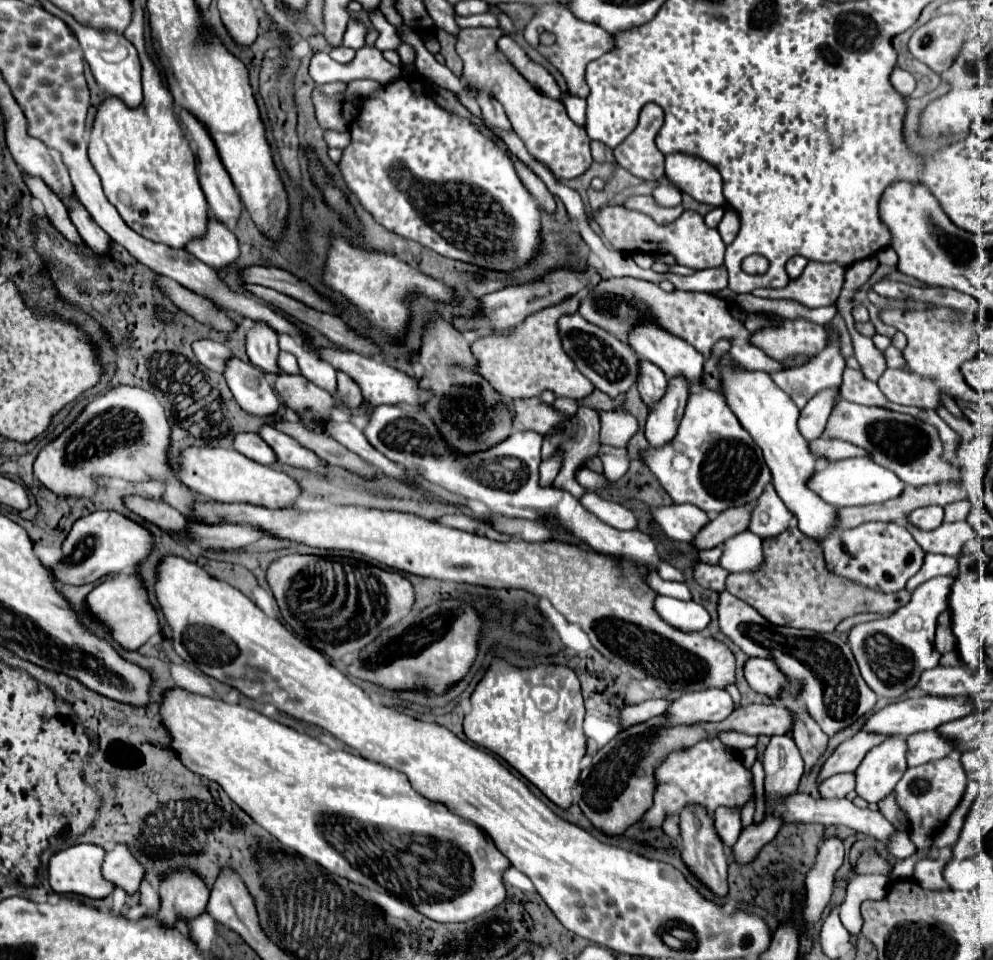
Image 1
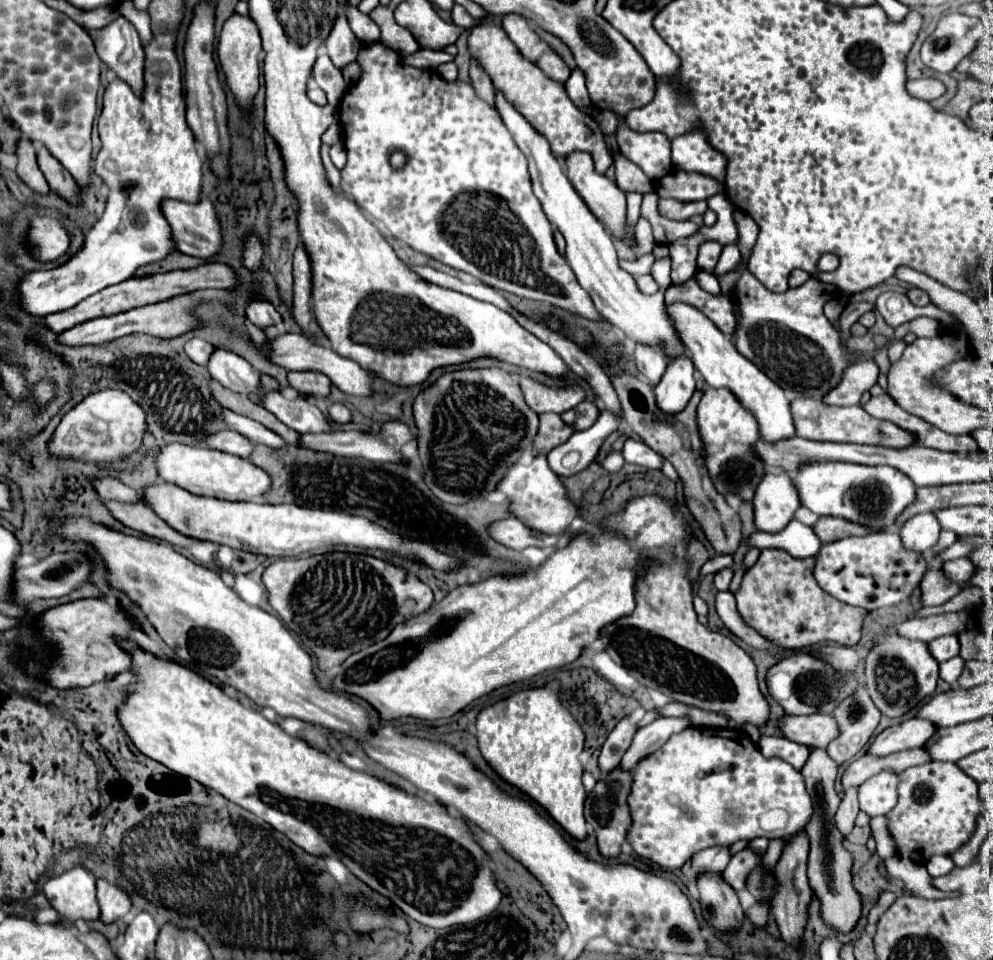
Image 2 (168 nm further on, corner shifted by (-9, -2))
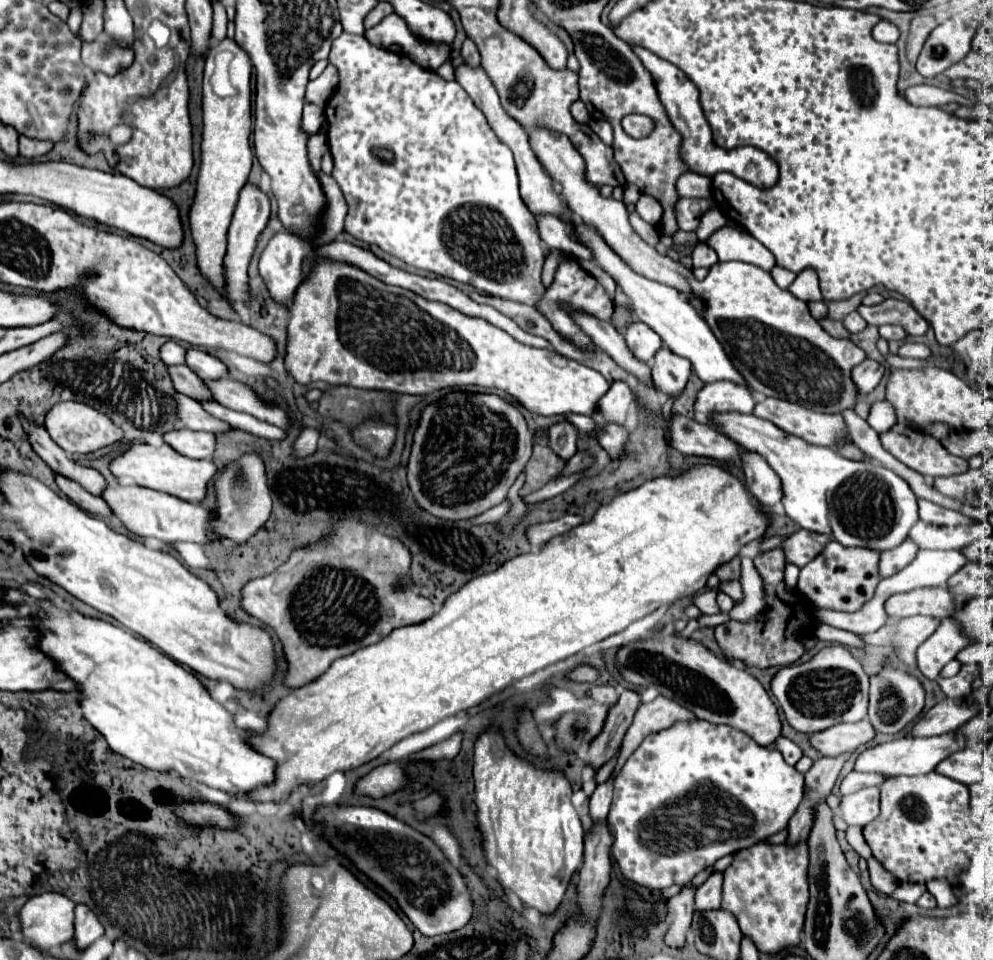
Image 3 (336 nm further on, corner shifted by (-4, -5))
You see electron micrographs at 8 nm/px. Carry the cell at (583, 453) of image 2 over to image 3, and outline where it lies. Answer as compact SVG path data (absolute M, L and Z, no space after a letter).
M614 381L610 391L600 399L596 419L600 423L618 423L624 425L628 407L634 403L634 395L624 381Z

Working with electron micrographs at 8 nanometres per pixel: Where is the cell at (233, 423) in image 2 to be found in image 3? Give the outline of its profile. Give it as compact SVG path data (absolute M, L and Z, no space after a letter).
M176 393L174 401L178 405L178 419L184 423L186 429L190 431L210 431L210 433L224 433L230 429L228 423L208 415L202 405L186 395Z

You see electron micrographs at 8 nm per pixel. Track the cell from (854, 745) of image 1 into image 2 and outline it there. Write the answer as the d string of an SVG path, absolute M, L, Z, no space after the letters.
M911 718L905 720L897 726L885 728L869 746L867 754L877 754L877 756L889 756L893 752L901 752L901 750L913 750L923 746L935 732L937 728L931 722L919 720L919 718Z

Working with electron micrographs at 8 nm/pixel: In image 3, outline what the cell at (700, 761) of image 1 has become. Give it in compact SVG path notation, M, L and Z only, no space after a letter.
M702 719L674 723L670 729L662 729L658 733L652 733L650 737L646 737L640 743L640 747L630 755L630 759L626 761L626 765L622 767L618 777L614 779L612 811L608 813L608 827L614 835L614 843L610 847L610 853L616 859L622 875L636 885L642 885L648 889L664 889L670 885L684 885L700 871L714 865L720 857L732 855L732 853L746 849L746 847L752 847L754 843L764 841L774 833L778 833L780 829L784 829L788 825L788 819L794 815L798 803L802 801L802 787L804 787L804 775L798 773L794 767L790 767L778 751L772 751L768 747L758 745L748 733L742 733L738 729L730 729L728 725L714 725L714 723L708 723Z

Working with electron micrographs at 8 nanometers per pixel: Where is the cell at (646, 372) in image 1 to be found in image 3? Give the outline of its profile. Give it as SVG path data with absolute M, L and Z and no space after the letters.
M634 321L626 329L626 343L630 351L644 363L648 363L654 353L662 347L662 339L658 333L648 329L648 325L642 325L642 321Z

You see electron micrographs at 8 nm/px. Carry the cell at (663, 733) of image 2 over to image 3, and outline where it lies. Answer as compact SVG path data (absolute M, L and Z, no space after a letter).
M606 781L596 787L594 795L590 797L590 819L592 823L604 823L612 801L612 781Z

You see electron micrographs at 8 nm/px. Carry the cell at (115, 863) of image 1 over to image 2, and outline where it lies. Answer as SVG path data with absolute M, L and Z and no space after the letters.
M105 878L97 880L97 900L101 906L101 920L115 922L121 916L127 916L131 910L131 894L121 886L107 882Z

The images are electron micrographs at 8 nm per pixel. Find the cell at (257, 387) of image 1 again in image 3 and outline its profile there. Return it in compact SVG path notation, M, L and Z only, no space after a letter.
M188 347L186 349L186 365L200 377L200 379L218 379L218 377L226 377L226 365L208 355L206 351L202 349L194 349L194 347Z

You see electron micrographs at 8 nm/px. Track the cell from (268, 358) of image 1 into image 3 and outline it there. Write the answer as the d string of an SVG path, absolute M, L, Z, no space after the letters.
M246 183L240 191L240 199L238 199L238 205L236 205L236 211L234 211L234 217L232 217L232 225L228 229L228 253L226 253L226 259L224 259L224 267L226 267L226 279L228 279L228 285L226 285L226 291L230 295L230 301L242 301L246 303L248 299L248 263L250 263L250 257L254 253L254 247L256 247L256 237L260 235L260 231L264 231L266 223L268 223L268 217L270 217L270 199L268 195L252 185L252 183Z

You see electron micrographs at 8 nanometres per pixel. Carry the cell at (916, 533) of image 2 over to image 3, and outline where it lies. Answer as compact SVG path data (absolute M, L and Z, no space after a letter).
M910 539L900 543L896 549L880 553L880 563L878 563L880 579L896 575L900 569L904 569L914 559L916 553L918 553L918 547Z

